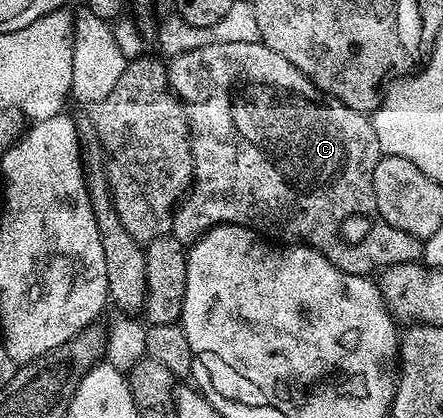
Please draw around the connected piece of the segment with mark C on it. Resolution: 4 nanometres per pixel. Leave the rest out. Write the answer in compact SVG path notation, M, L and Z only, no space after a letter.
M260 41L255 43L212 43L203 45L199 49L191 49L187 53L172 56L168 60L167 74L173 94L185 104L185 115L189 118L189 144L193 154L193 182L173 213L171 234L179 242L192 245L211 227L218 227L221 223L240 223L253 228L262 236L272 237L277 241L315 247L327 257L327 261L331 261L331 265L352 275L369 277L374 274L373 270L376 272L378 269L390 267L392 263L412 263L422 258L422 240L416 239L411 233L403 233L403 229L395 229L391 225L387 225L387 221L383 221L377 208L373 178L375 177L375 165L380 161L383 152L379 145L379 137L375 137L372 118L366 112L351 109L347 105L343 105L343 101L326 95L302 71L295 69L295 65L291 65L291 61L287 61L287 57L279 57L279 53L275 53L275 49L265 46Z

